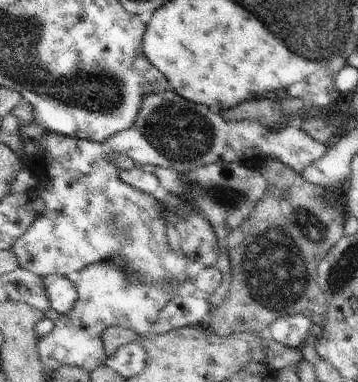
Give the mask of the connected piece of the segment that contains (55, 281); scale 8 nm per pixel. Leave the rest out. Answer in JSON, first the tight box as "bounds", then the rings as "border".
{"bounds":[43,274,78,316],"border":[[[53,274],[43,277],[43,284],[51,302],[50,306],[55,312],[61,316],[73,310],[78,298],[74,278]]]}

